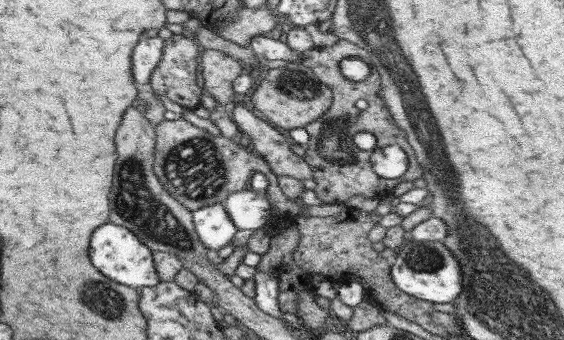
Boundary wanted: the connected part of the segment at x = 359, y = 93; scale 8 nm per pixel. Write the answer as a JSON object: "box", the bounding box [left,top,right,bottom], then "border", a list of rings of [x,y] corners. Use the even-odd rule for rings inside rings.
{"box":[299,39,422,204],"border":[[[340,39],[329,47],[315,47],[299,54],[299,61],[307,65],[321,81],[327,83],[334,92],[332,107],[321,118],[318,118],[306,130],[311,136],[310,144],[305,146],[307,163],[317,173],[314,176],[317,197],[325,204],[346,204],[353,196],[361,194],[366,198],[385,199],[394,194],[396,187],[403,181],[412,182],[415,178],[422,178],[422,166],[411,150],[407,140],[407,132],[397,126],[393,120],[385,99],[381,97],[381,73],[373,67],[369,53],[354,42]],[[347,57],[361,57],[371,65],[371,76],[363,82],[353,82],[344,76],[341,61]],[[359,132],[371,133],[376,139],[376,147],[384,148],[389,145],[401,145],[410,157],[410,168],[401,178],[389,179],[373,174],[373,166],[369,161],[373,150],[359,150],[353,142],[355,134]]]}

